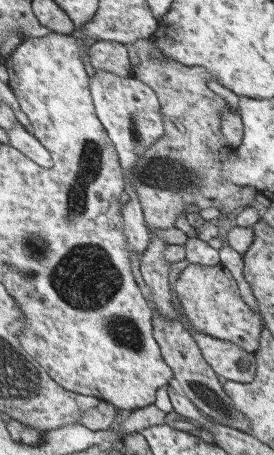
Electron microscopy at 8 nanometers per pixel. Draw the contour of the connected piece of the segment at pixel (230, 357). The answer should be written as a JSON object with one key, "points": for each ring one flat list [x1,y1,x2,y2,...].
{"points":[[190,324,187,332,195,340,203,360,221,380,246,384,255,378,254,356,250,358,248,352,231,342,194,332]]}

